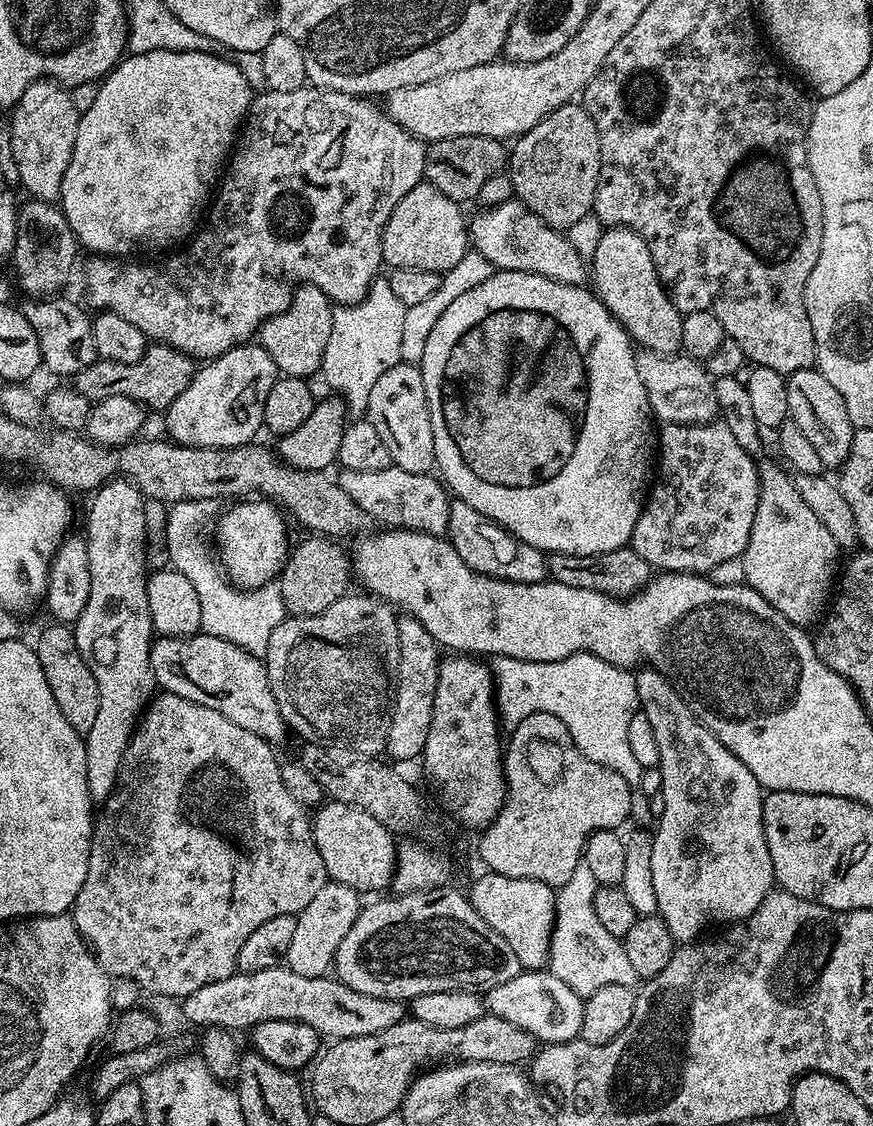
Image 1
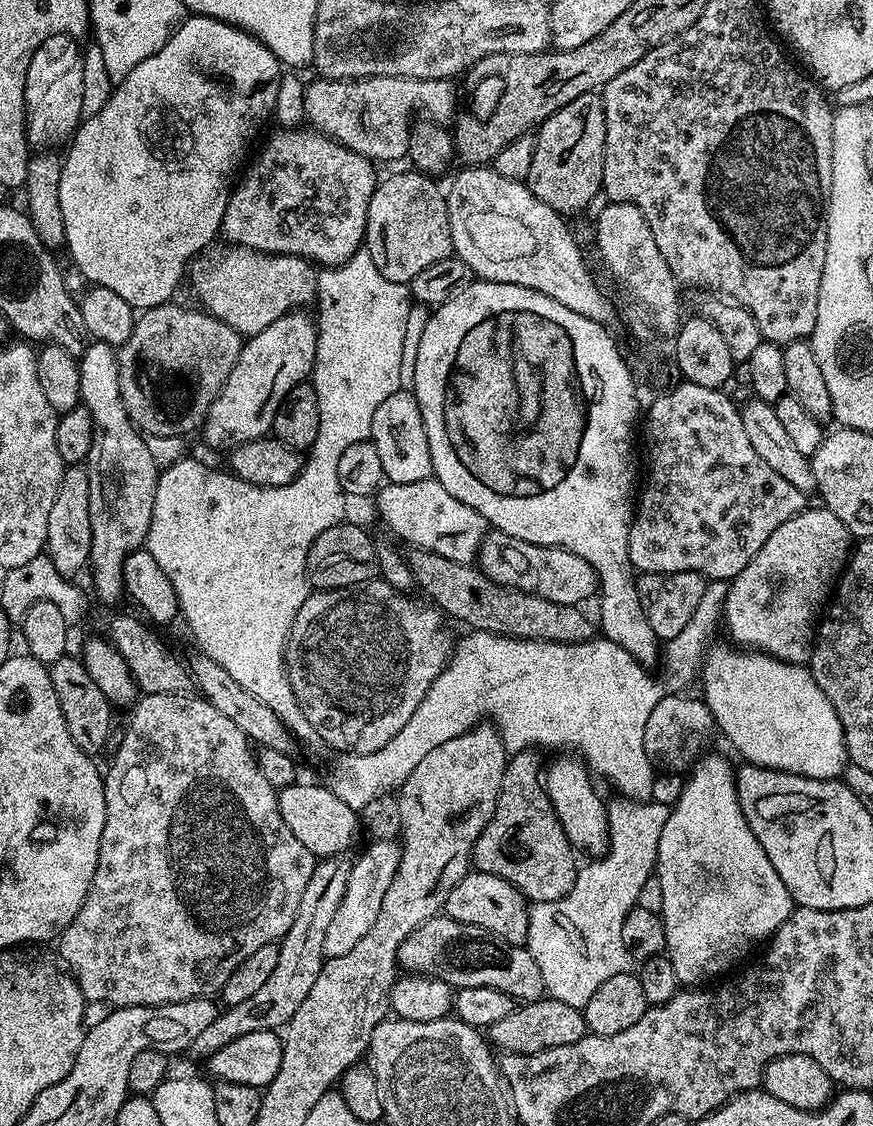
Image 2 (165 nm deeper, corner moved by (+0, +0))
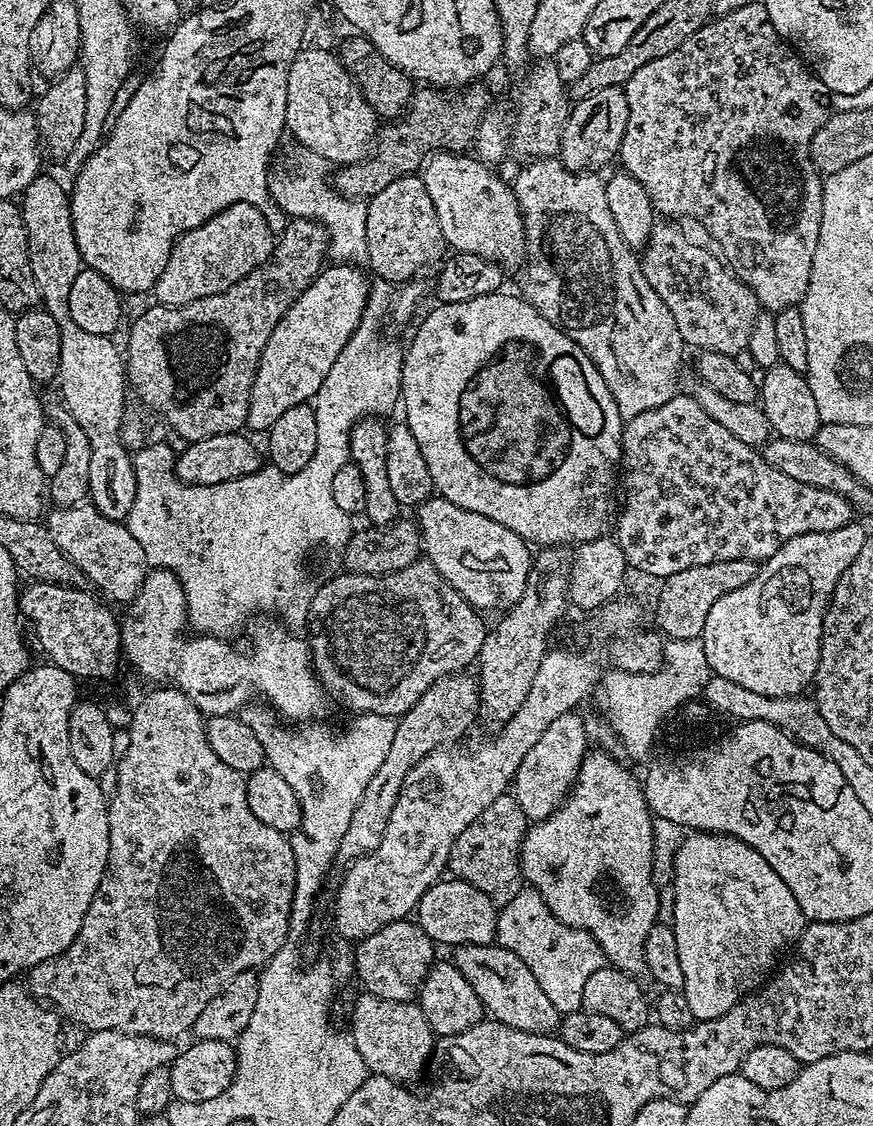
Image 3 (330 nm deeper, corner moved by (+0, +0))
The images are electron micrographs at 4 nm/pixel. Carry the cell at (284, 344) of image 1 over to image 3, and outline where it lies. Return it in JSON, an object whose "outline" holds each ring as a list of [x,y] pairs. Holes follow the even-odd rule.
{"outline":[[[238,202],[180,237],[172,247],[162,278],[158,278],[156,283],[155,303],[180,308],[195,300],[225,292],[234,286],[234,282],[267,264],[272,258],[274,232],[272,236],[272,228],[264,214],[252,204]]]}

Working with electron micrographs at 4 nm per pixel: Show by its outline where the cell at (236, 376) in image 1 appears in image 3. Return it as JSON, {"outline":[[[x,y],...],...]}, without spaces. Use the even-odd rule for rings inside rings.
{"outline":[[[336,262],[331,266],[325,267],[316,275],[314,282],[310,282],[306,291],[290,306],[290,310],[286,310],[278,326],[274,326],[274,334],[270,334],[266,350],[262,350],[254,386],[250,390],[249,429],[253,428],[260,434],[267,433],[268,428],[278,422],[280,415],[290,410],[290,406],[309,403],[315,397],[318,386],[322,386],[326,374],[330,374],[330,366],[334,366],[334,361],[338,354],[342,354],[346,342],[350,342],[354,330],[358,330],[360,320],[364,317],[364,308],[368,305],[369,277],[364,277],[359,267],[350,264]]]}

